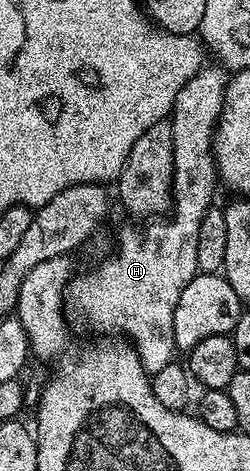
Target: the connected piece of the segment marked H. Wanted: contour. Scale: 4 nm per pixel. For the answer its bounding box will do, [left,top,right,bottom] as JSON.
[65,65,228,376]

